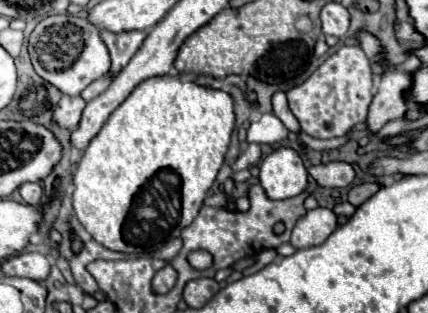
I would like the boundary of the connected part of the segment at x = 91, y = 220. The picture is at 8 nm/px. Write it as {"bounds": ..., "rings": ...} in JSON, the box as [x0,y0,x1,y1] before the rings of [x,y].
{"bounds":[72,74,234,252],"rings":[[[166,74],[166,76],[152,76],[146,78],[144,82],[140,82],[132,94],[110,114],[110,118],[104,122],[102,130],[92,138],[92,142],[88,144],[76,174],[74,174],[74,194],[72,194],[72,202],[74,202],[74,212],[80,220],[80,224],[86,228],[88,234],[92,234],[92,238],[100,244],[104,244],[110,250],[118,250],[118,252],[132,252],[138,248],[160,248],[162,244],[166,244],[172,238],[178,238],[180,232],[198,216],[202,202],[210,190],[210,186],[216,180],[216,174],[220,170],[220,166],[224,164],[224,156],[230,144],[230,136],[232,136],[232,128],[234,128],[234,108],[232,108],[234,98],[224,92],[224,90],[214,90],[208,86],[200,86],[196,82],[186,82],[182,80],[178,74]]]}

